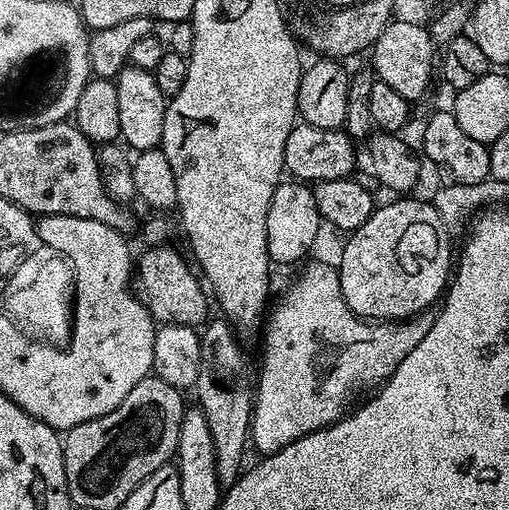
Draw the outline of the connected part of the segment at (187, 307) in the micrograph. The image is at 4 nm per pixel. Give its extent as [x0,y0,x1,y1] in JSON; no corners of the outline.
[132,244,207,326]

